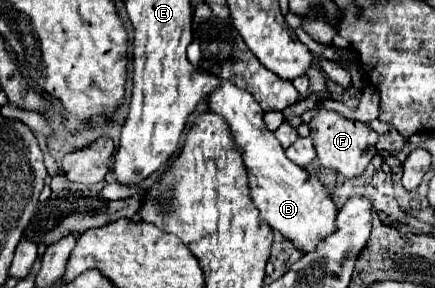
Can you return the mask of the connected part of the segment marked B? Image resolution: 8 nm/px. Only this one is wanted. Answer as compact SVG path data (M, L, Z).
M221 80L221 86L217 86L207 96L207 102L209 112L225 118L231 138L235 142L235 150L243 154L249 178L249 192L261 218L273 230L279 230L285 238L293 240L293 244L301 252L311 252L323 238L335 232L337 218L337 208L319 178L289 162L283 146L275 138L275 134L265 126L261 106L247 90L241 90L231 82Z

